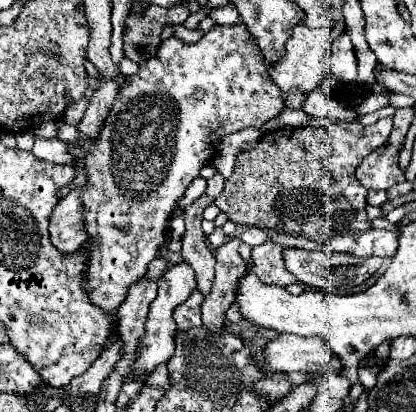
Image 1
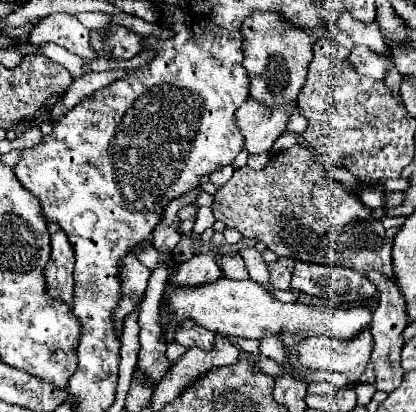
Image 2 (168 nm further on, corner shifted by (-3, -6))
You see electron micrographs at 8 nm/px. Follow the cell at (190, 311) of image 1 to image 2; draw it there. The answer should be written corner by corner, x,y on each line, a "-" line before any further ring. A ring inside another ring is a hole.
187,321
187,323
181,323
177,327
175,341
185,345
187,349
189,347
201,347
201,349
211,351
215,345
215,335
203,327
197,327
193,321

